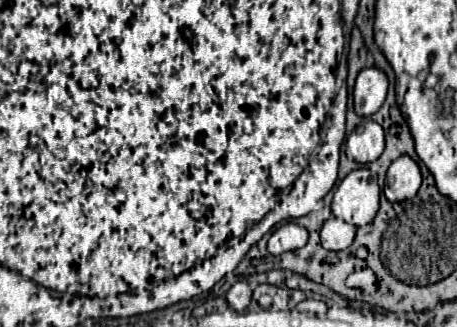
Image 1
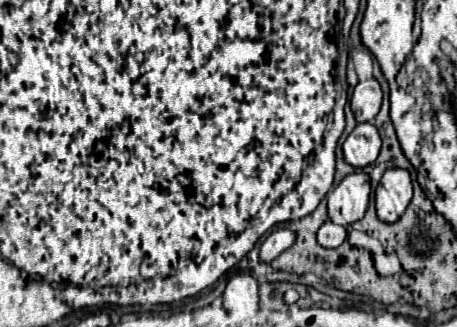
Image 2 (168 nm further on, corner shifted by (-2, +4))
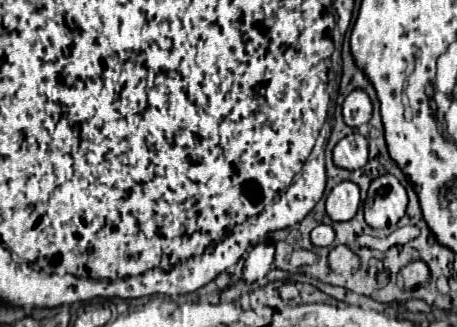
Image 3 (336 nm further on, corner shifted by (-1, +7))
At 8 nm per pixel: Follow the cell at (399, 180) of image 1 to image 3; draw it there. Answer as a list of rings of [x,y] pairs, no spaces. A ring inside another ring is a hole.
[[[384,174],[372,180],[368,198],[372,200],[372,204],[366,204],[364,218],[372,228],[394,226],[406,214],[408,206],[406,188],[392,174]]]

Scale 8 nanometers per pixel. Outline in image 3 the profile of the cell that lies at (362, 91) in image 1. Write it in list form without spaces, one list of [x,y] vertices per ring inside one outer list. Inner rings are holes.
[[[354,90],[344,100],[344,122],[352,128],[368,124],[372,116],[372,100],[364,90]]]

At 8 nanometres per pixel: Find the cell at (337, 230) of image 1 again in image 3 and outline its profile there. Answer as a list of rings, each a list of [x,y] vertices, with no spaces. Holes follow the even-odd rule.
[[[320,224],[320,226],[316,226],[312,230],[310,238],[312,238],[312,244],[314,246],[332,246],[334,244],[334,238],[336,238],[336,232],[328,224]]]

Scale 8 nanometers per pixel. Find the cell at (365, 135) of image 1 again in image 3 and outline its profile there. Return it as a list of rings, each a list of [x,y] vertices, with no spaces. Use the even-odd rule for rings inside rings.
[[[360,132],[342,138],[334,148],[334,164],[346,170],[358,170],[368,162],[368,140]]]

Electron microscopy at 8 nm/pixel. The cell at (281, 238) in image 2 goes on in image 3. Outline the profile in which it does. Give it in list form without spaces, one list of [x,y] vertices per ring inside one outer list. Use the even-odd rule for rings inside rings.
[[[258,242],[250,250],[250,254],[244,262],[244,280],[246,282],[258,282],[268,274],[268,270],[272,268],[272,262],[274,262],[274,250],[276,248],[272,242]]]

